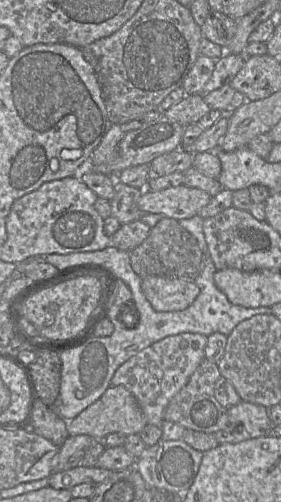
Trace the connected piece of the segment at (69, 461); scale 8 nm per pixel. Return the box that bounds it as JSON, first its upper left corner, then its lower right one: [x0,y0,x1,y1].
[52,435,102,472]

